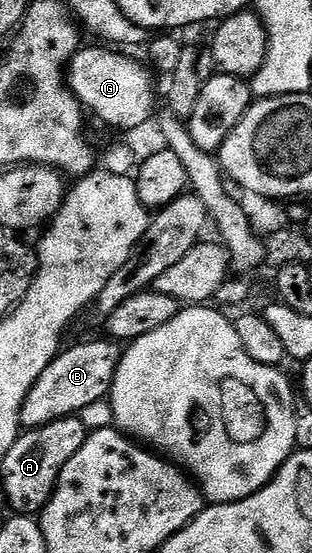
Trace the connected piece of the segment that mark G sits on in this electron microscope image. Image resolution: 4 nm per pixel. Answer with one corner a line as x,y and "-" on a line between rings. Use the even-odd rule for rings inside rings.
110,47
102,48
104,49
79,48
68,66
70,90
78,96
79,103
89,112
91,109
104,124
111,125
114,129
138,129
154,113
154,81
150,78
151,70
145,64
142,66
140,62
125,57
125,52
115,51

